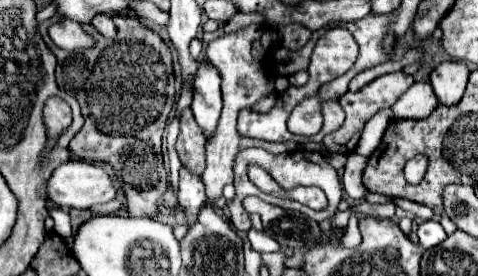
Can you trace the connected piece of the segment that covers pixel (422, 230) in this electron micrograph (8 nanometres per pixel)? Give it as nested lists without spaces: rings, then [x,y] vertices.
[[[430,219],[430,221],[420,223],[420,227],[418,227],[416,233],[418,233],[420,245],[424,249],[430,249],[430,247],[434,247],[434,245],[438,245],[438,243],[442,243],[446,239],[446,233],[444,233],[442,225],[436,219]]]

